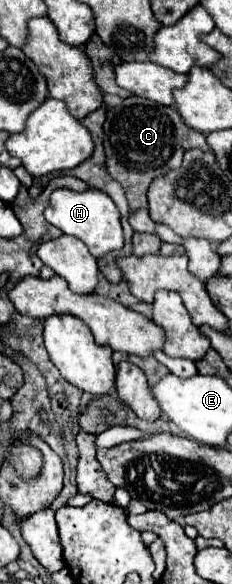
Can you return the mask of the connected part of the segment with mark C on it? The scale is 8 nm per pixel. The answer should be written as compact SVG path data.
M127 97L121 105L109 107L103 131L109 175L123 185L131 211L147 207L147 189L151 181L163 173L163 163L173 155L173 149L209 149L205 135L187 127L173 107L143 97Z

